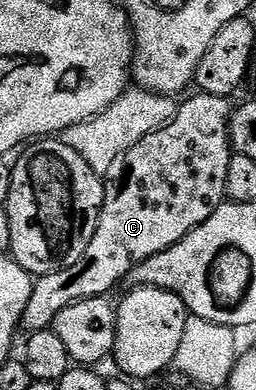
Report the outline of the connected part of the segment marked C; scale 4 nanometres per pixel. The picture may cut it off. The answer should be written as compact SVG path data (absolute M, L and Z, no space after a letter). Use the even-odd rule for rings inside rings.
M194 93L187 103L179 106L176 117L164 129L152 133L140 145L128 149L116 165L112 165L112 173L105 180L106 196L102 202L102 212L98 218L98 228L84 249L84 257L76 261L68 269L58 275L43 275L35 282L32 297L28 299L28 309L24 309L22 327L27 332L44 331L53 328L56 313L68 309L68 305L79 303L85 299L100 299L109 296L110 290L118 282L129 280L134 267L148 257L156 257L156 253L164 253L172 245L176 245L188 233L192 233L226 199L226 182L228 181L228 161L232 154L230 145L230 117L232 103L230 99Z

